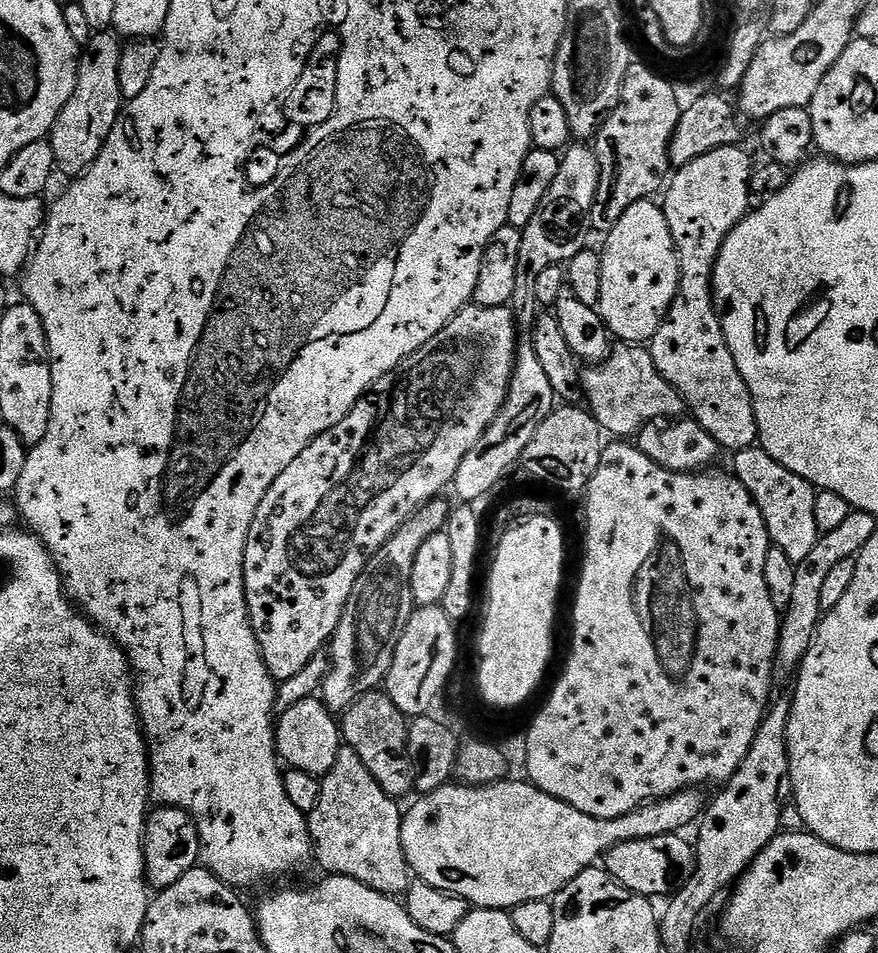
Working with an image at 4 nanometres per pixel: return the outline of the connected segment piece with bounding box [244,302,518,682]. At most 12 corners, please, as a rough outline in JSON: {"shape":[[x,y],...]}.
{"shape":[[469,304],[274,478],[244,551],[266,670],[325,651],[369,558],[506,402]]}

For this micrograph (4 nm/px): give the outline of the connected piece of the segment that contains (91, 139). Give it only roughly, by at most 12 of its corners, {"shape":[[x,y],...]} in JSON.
{"shape":[[93,32],[50,133],[57,169],[88,171],[120,117],[121,37]]}

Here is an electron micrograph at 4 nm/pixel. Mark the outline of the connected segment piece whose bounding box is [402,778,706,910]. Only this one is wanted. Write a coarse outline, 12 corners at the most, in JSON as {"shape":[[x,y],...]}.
{"shape":[[527,779],[403,813],[415,879],[472,908],[552,900],[622,842],[683,833],[683,788],[595,820]]}

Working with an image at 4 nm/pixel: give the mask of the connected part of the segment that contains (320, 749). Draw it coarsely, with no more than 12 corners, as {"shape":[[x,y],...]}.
{"shape":[[294,702],[275,721],[288,768],[324,777],[342,728],[323,702]]}

